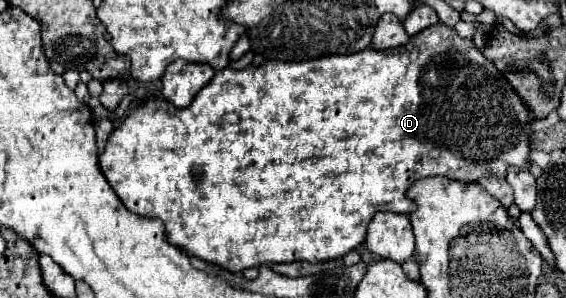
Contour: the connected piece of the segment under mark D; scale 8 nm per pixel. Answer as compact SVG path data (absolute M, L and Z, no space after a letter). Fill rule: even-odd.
M439 22L431 28L425 28L423 32L415 34L409 44L405 46L399 46L399 48L389 48L389 50L377 50L375 48L365 48L357 54L337 54L337 56L321 56L321 58L315 58L315 60L303 60L303 62L281 62L281 60L267 60L263 62L261 66L247 66L243 70L233 70L233 68L225 68L221 72L215 72L213 80L209 82L209 86L205 86L205 90L201 90L197 94L197 98L187 106L187 108L175 108L173 104L169 104L167 100L163 98L149 98L145 106L133 110L121 124L119 128L115 128L107 140L107 146L105 146L105 152L99 156L99 166L101 166L101 172L105 174L107 182L111 184L111 188L115 190L115 194L121 198L121 202L125 204L127 210L131 210L133 214L139 214L139 216L145 216L145 218L159 218L163 224L165 224L165 232L167 232L167 238L173 246L185 250L189 256L197 256L209 264L217 264L229 272L243 272L245 268L253 268L253 266L261 266L261 264L277 264L277 262L297 262L297 260L307 260L311 264L317 264L317 262L327 262L327 260L337 260L337 258L343 258L345 254L349 254L351 250L355 250L357 246L361 246L365 242L365 232L367 232L367 224L369 220L373 218L375 212L379 210L389 210L389 212L401 212L401 214L411 214L417 206L411 198L407 198L407 190L413 182L417 182L419 178L427 178L427 176L447 176L447 178L453 178L453 180L459 180L459 182L479 182L481 178L487 178L487 176L497 176L497 178L505 178L505 170L509 166L517 166L517 168L525 168L531 164L531 130L529 126L533 124L535 118L531 118L529 110L525 108L525 104L521 102L521 98L517 98L517 92L513 90L513 86L509 86L509 82L505 82L505 78L501 78L499 70L493 66L493 62L489 62L481 50L473 44L473 40L467 40L467 38L459 38L457 32Z

